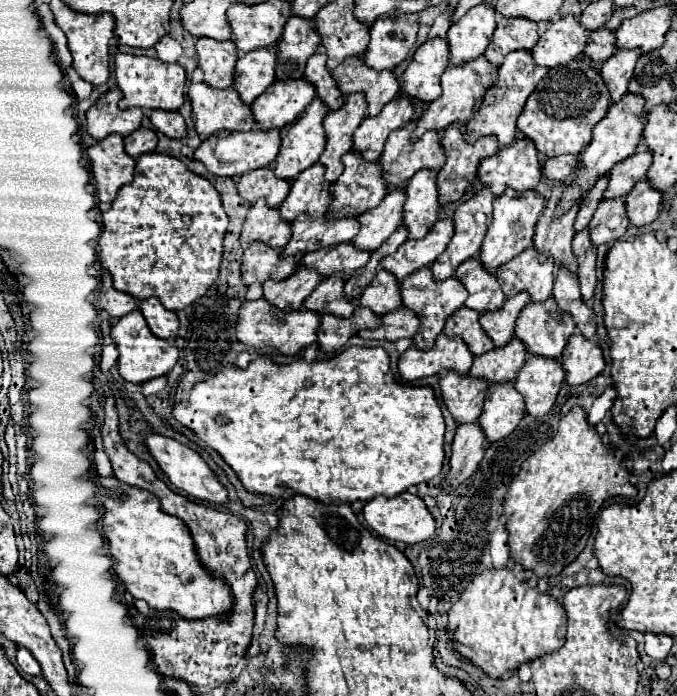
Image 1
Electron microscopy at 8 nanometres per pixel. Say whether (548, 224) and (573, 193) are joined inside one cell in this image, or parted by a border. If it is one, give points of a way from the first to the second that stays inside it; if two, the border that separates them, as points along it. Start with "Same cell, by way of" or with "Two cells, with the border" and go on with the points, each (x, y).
Two cells, with the border (569, 181), (570, 185), (565, 189), (564, 196), (561, 197), (556, 214), (561, 215), (561, 213), (570, 209), (577, 201), (582, 200)

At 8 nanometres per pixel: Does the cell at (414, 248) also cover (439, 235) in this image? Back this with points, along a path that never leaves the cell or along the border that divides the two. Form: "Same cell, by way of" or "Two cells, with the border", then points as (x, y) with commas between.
Same cell, by way of (427, 242)

